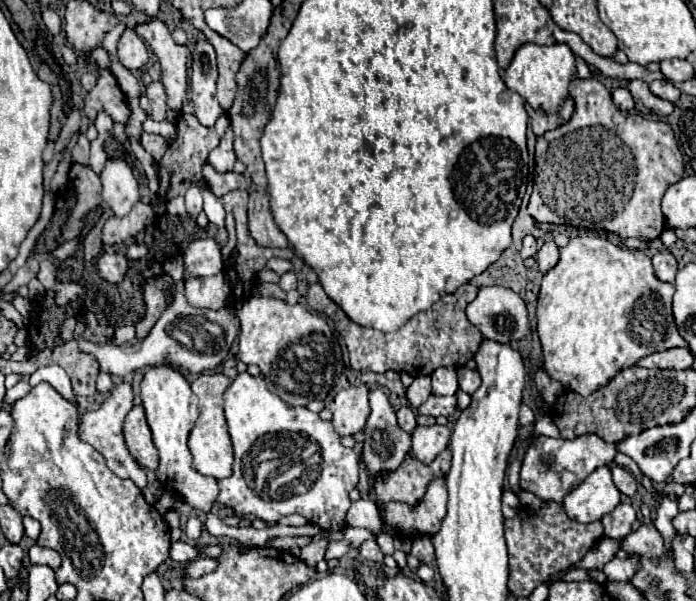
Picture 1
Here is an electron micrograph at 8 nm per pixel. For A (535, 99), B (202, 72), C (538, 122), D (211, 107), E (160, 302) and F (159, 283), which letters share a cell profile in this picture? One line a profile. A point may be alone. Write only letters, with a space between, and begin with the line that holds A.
A
B D
C
E F

